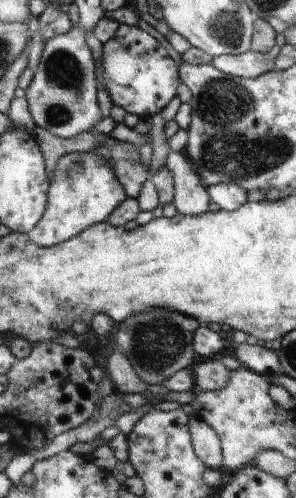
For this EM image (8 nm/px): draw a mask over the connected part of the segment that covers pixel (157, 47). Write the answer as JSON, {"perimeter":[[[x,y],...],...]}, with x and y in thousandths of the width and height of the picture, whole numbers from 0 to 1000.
{"perimeter":[[[409,46],[385,74],[361,78],[334,104],[341,114],[328,122],[324,153],[338,157],[341,173],[368,189],[375,205],[402,211],[426,227],[443,225],[476,237],[514,235],[537,221],[551,221],[578,205],[578,197],[591,197],[591,189],[605,189],[598,173],[608,173],[608,149],[598,149],[598,129],[578,120],[564,100],[473,54]]]}

